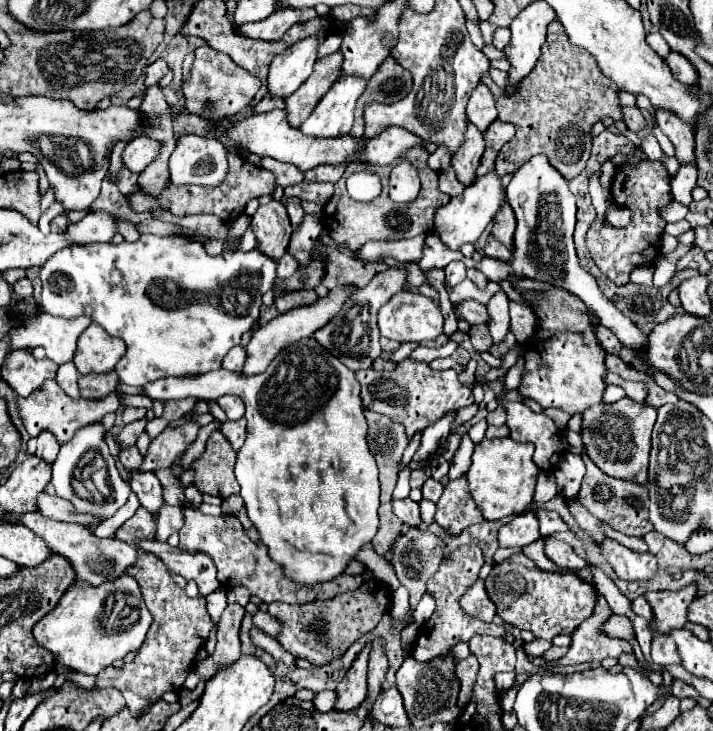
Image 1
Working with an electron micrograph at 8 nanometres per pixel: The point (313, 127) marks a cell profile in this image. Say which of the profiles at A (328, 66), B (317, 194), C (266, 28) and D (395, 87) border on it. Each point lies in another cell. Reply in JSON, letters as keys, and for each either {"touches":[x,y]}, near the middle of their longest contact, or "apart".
{"A":{"touches":[317,103]},"B":"apart","C":"apart","D":{"touches":[356,104]}}

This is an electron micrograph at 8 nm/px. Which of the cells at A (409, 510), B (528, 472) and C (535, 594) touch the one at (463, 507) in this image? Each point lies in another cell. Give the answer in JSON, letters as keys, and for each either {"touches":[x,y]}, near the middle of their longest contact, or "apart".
{"A":"apart","B":{"touches":[472,497]},"C":"apart"}

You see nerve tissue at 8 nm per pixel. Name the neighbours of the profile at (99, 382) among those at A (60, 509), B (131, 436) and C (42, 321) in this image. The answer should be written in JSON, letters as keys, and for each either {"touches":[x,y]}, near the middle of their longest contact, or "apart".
{"A":"apart","B":"apart","C":"apart"}

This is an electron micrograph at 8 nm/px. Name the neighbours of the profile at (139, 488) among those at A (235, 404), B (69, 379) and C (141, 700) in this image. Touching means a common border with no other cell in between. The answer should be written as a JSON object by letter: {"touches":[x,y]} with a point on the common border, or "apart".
{"A":"apart","B":"apart","C":{"touches":[148,510]}}

